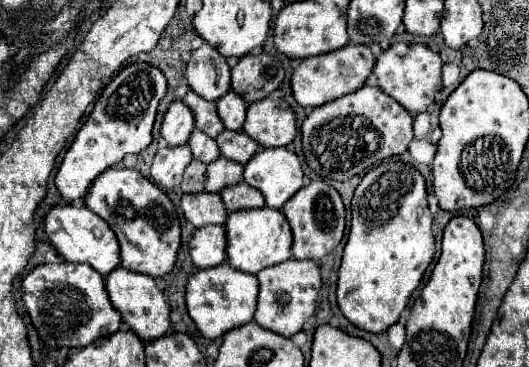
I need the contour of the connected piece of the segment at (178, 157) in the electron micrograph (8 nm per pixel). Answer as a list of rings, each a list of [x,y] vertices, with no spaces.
[[[189,145],[159,149],[155,153],[155,159],[151,165],[151,177],[153,177],[155,185],[177,191],[181,185],[183,171],[189,165],[189,161],[191,161]]]

